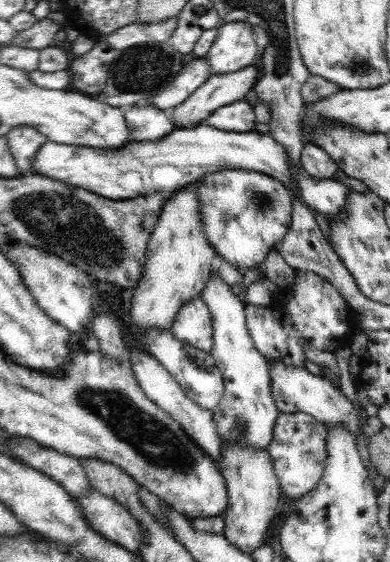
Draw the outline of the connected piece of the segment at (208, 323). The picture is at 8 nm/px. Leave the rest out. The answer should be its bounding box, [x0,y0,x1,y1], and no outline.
[172,292,213,353]

